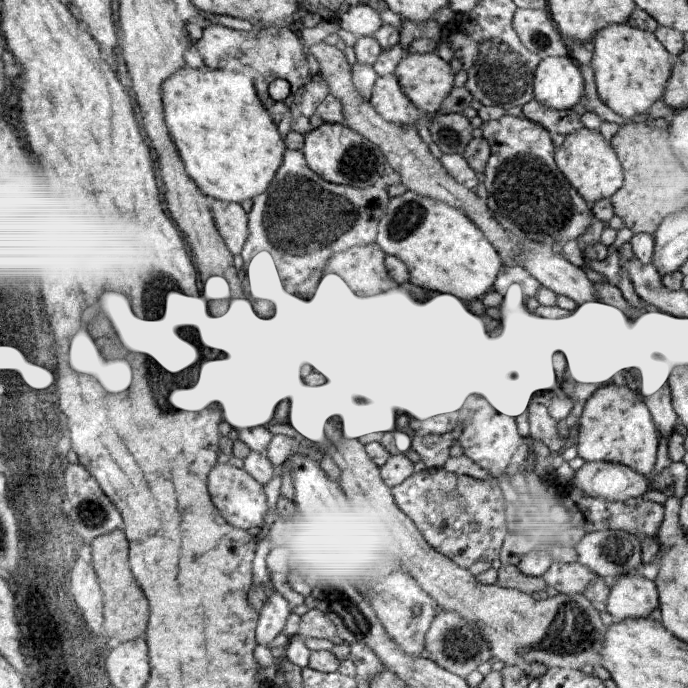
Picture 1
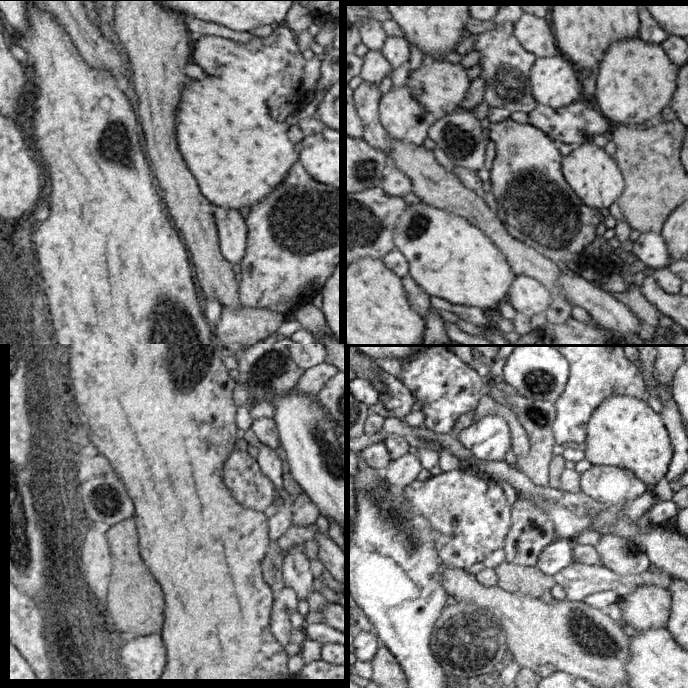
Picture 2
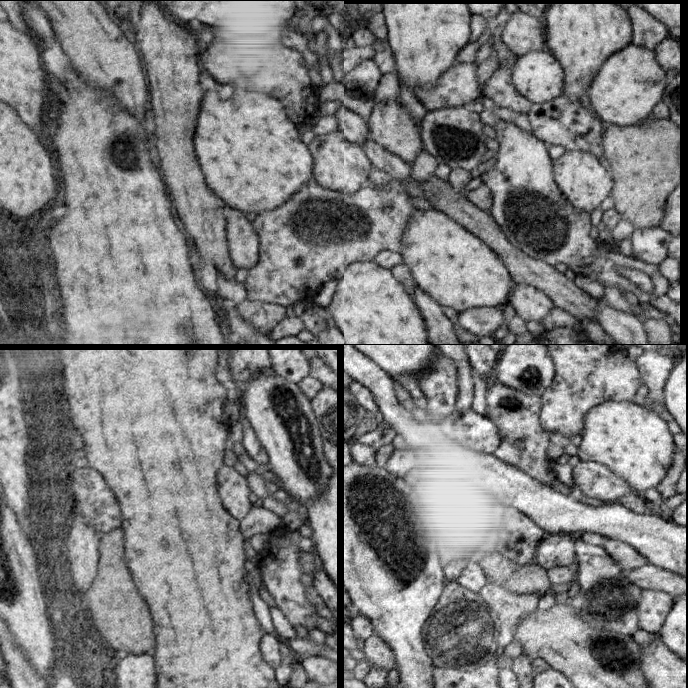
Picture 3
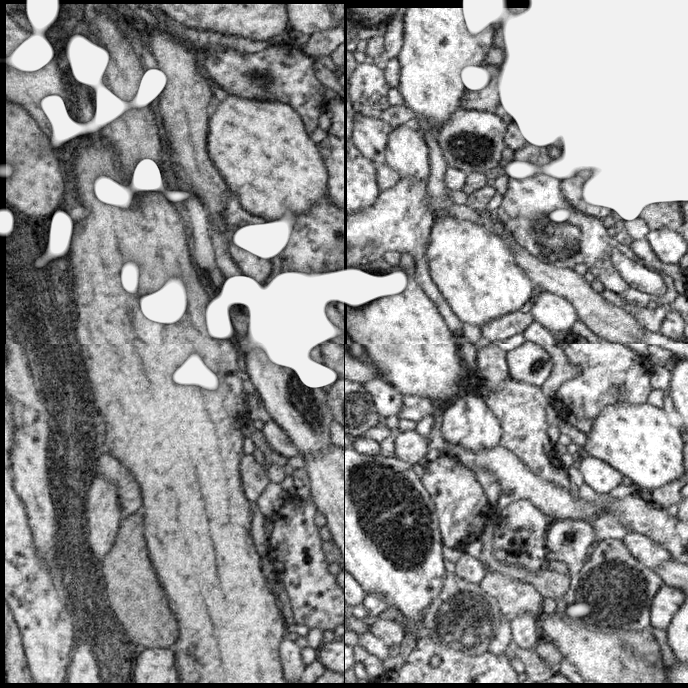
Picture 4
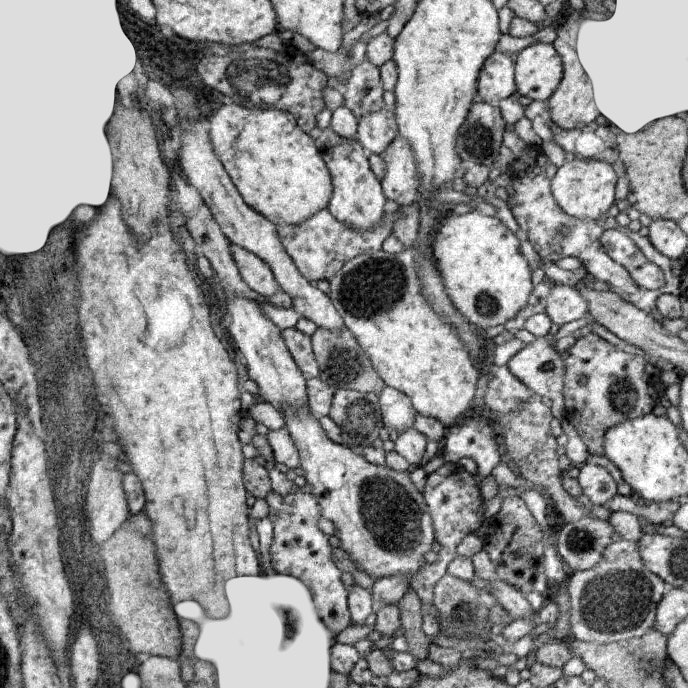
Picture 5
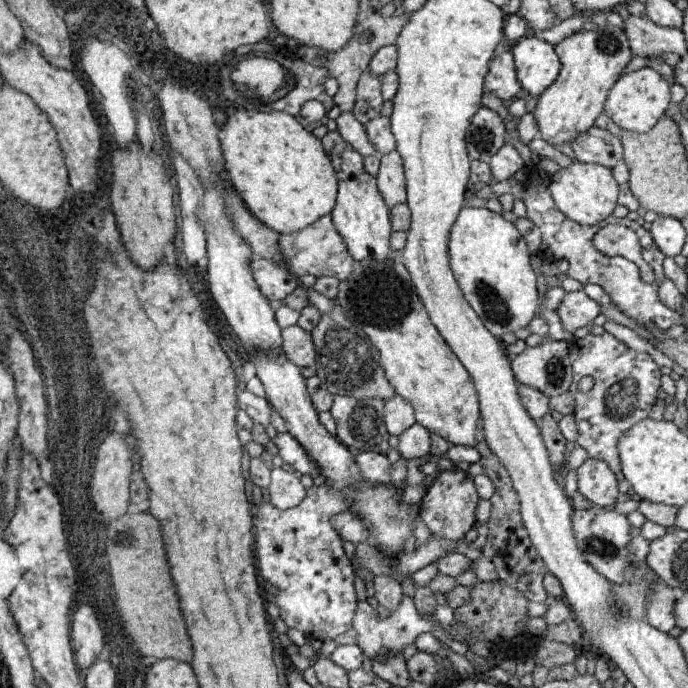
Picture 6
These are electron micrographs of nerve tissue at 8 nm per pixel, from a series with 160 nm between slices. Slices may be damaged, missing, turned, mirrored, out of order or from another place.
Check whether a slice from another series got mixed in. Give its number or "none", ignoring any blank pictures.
none

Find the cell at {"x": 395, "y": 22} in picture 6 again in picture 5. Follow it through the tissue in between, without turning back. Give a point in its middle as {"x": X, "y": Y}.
{"x": 340, "y": 64}

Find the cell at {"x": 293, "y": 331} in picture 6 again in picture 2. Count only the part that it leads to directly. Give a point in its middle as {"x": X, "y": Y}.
{"x": 307, "y": 350}

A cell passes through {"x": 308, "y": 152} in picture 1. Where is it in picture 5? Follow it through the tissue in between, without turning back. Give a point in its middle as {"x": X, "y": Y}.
{"x": 359, "y": 201}

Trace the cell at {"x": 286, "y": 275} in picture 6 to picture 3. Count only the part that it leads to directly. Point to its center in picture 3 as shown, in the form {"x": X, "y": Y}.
{"x": 244, "y": 241}

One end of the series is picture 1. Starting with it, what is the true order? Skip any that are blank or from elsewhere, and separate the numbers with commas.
1, 2, 3, 4, 5, 6

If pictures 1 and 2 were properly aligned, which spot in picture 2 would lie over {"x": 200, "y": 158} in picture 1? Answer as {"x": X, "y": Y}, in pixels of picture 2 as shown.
{"x": 195, "y": 159}

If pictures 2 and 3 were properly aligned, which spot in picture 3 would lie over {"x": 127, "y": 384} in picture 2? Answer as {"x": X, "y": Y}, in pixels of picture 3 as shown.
{"x": 110, "y": 400}

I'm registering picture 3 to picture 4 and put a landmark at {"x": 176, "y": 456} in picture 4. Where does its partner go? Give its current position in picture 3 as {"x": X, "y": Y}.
{"x": 163, "y": 467}

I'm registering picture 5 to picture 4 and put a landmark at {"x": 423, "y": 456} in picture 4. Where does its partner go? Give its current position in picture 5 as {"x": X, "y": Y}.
{"x": 423, "y": 461}

